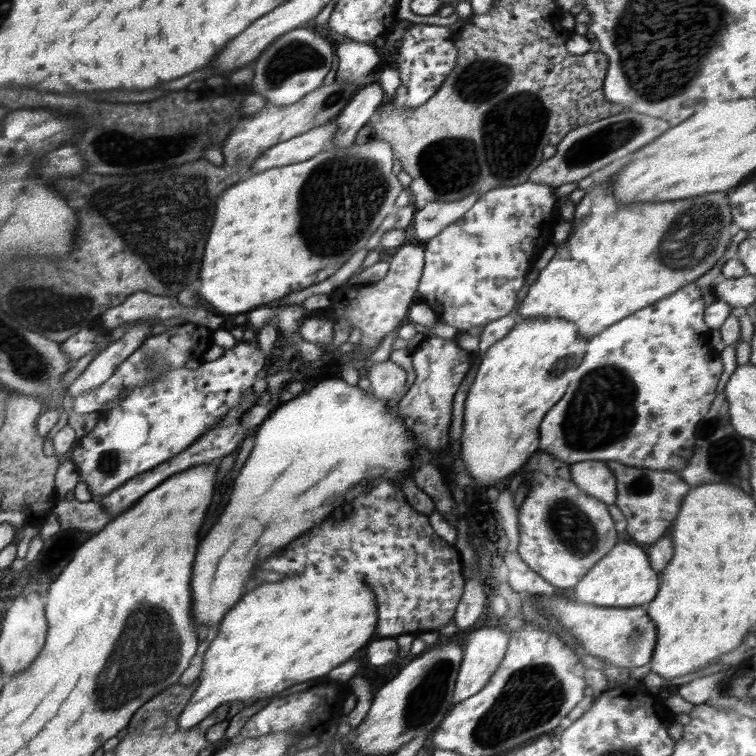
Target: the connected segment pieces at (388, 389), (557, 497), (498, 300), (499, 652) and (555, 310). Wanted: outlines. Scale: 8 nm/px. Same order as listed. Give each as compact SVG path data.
M390 360L376 363L367 375L371 394L378 401L388 401L396 397L406 384L406 371Z
M536 452L528 464L524 464L524 469L526 472L523 476L528 490L542 491L528 492L524 507L518 512L518 556L559 591L571 591L588 570L618 542L614 520L608 505L594 496L588 496L574 484L568 462L556 460L554 456L550 458L546 452Z
M529 180L506 188L494 188L482 193L468 214L426 241L424 270L417 292L420 292L422 302L434 310L438 321L454 326L461 333L472 326L490 324L514 310L518 291L524 286L526 274L542 250L533 242L536 242L536 238L540 238L541 234L550 233L557 217L555 206L559 198L554 190L548 184L533 183Z
M484 627L470 634L455 684L454 705L478 694L488 684L506 654L509 640L509 633L499 627Z
M632 153L611 162L596 175L597 179L575 206L574 218L570 220L570 234L556 247L554 258L546 268L540 270L537 281L530 286L526 297L520 302L520 318L563 317L575 322L578 337L594 337L630 313L654 304L690 281L696 281L723 258L735 232L727 192L694 196L694 200L674 200L666 204L634 202L618 206L612 198L614 194L610 181L614 183L614 175L630 161L630 157Z

